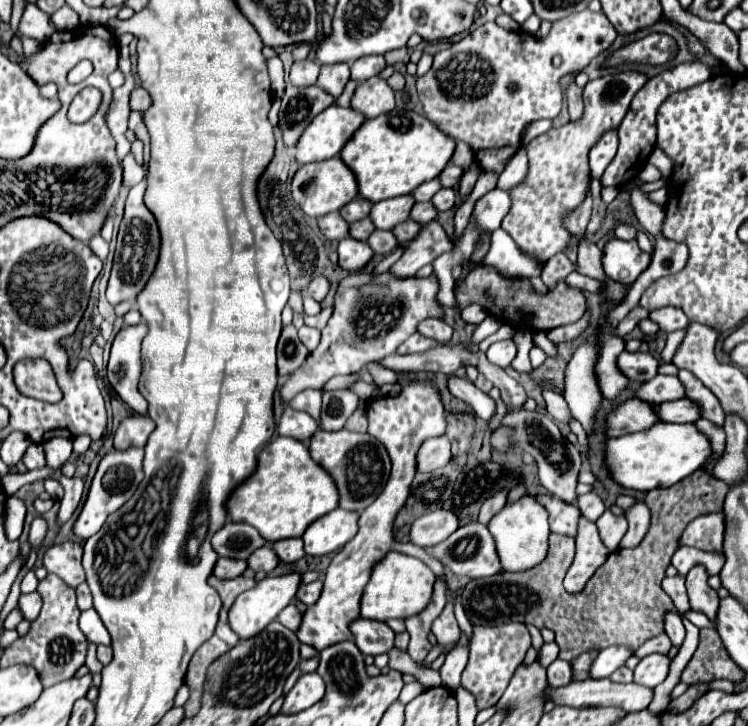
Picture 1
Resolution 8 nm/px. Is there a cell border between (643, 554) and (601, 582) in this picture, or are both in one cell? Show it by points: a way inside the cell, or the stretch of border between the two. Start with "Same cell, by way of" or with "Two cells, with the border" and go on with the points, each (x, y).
Same cell, by way of (632, 576)

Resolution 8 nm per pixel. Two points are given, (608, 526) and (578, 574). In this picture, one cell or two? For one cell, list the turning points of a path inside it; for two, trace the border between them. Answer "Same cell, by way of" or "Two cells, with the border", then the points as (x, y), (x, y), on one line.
Two cells, with the border (596, 523), (601, 540), (603, 541), (605, 548), (610, 553)

